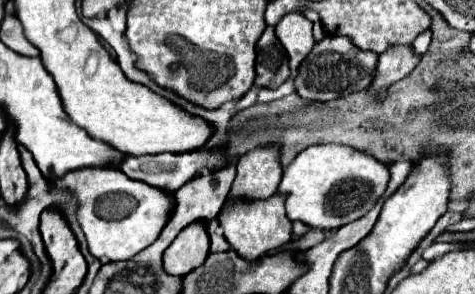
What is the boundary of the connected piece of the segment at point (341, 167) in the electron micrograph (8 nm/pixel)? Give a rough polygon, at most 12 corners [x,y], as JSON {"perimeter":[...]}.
{"perimeter":[[313,145],[283,169],[291,221],[339,229],[385,193],[387,163]]}

